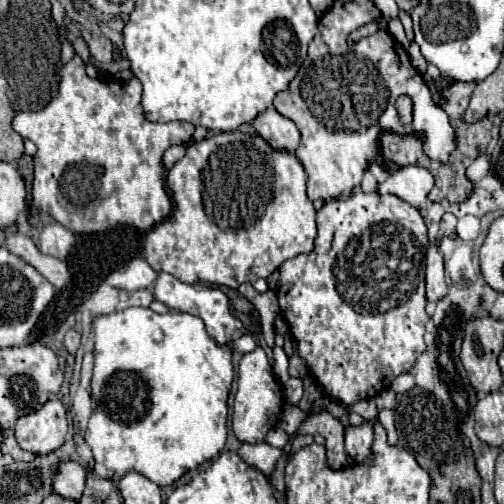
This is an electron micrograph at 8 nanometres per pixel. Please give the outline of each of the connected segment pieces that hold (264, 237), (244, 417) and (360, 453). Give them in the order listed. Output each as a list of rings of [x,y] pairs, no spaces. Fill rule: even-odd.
[[[221,132],[221,134],[213,134],[201,142],[195,142],[187,148],[187,154],[183,160],[179,160],[167,174],[167,184],[171,188],[171,196],[173,196],[173,202],[175,202],[175,208],[173,208],[173,214],[163,220],[161,224],[157,224],[153,230],[149,230],[147,238],[145,238],[145,260],[147,264],[155,270],[155,272],[167,272],[171,276],[175,276],[177,280],[181,282],[187,282],[187,284],[195,284],[195,282],[209,282],[209,284],[221,284],[221,286],[227,286],[227,288],[239,288],[243,282],[255,282],[257,278],[267,278],[273,270],[277,270],[285,260],[297,256],[297,254],[309,254],[313,250],[313,240],[317,236],[317,226],[315,226],[315,208],[313,204],[309,202],[307,194],[305,194],[305,182],[307,182],[307,174],[301,166],[301,162],[287,154],[287,152],[277,152],[277,150],[271,150],[271,146],[261,138],[261,136],[255,136],[255,134],[243,134],[243,132]]]
[[[257,348],[239,362],[239,380],[237,380],[237,394],[233,404],[233,432],[241,442],[249,444],[261,444],[265,442],[267,432],[279,422],[283,406],[283,388],[279,386],[277,378],[273,376],[271,364],[263,352],[263,348]]]
[[[369,422],[345,428],[345,450],[357,462],[363,462],[369,456],[371,442],[373,442],[373,426]]]

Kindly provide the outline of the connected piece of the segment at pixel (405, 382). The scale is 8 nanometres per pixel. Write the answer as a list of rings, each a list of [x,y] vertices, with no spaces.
[[[405,372],[405,374],[397,376],[397,378],[391,382],[391,388],[393,388],[395,392],[405,392],[405,390],[409,390],[409,388],[413,388],[413,386],[415,386],[415,382],[413,382],[413,374],[411,374],[411,372]]]

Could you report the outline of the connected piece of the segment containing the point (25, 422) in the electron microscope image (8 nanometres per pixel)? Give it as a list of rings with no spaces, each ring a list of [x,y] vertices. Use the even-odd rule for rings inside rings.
[[[53,398],[39,410],[23,416],[15,424],[17,444],[33,454],[49,454],[63,444],[67,434],[67,414],[61,400]]]

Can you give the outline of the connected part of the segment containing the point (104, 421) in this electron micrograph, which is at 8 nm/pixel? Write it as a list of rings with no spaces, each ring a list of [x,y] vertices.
[[[117,288],[117,310],[113,314],[97,314],[93,318],[93,354],[95,354],[95,366],[93,366],[93,380],[91,380],[91,402],[93,402],[93,414],[89,418],[87,430],[85,430],[85,442],[89,444],[93,458],[97,464],[103,464],[107,468],[107,476],[117,482],[123,474],[127,472],[139,472],[143,476],[147,476],[151,482],[155,482],[159,488],[163,486],[171,486],[173,482],[177,482],[185,472],[215,460],[219,456],[219,452],[225,446],[227,440],[227,398],[231,392],[231,382],[233,382],[233,350],[225,346],[221,346],[219,342],[211,340],[203,320],[199,320],[197,316],[191,314],[181,314],[181,312],[167,312],[167,314],[155,314],[149,307],[136,307],[134,302],[134,294],[138,290],[119,290]]]

